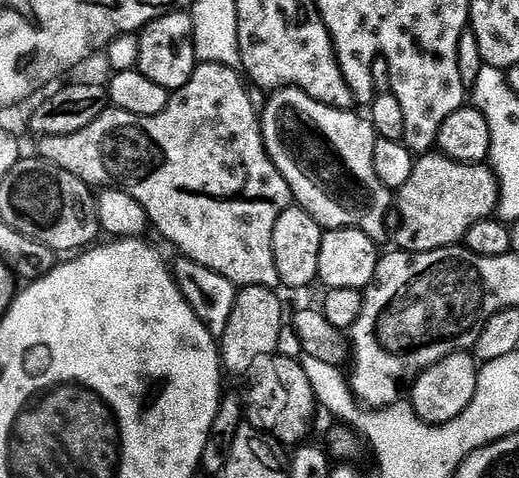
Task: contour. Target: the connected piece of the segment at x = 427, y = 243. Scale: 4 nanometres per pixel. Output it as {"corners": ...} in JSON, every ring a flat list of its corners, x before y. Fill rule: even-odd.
{"corners":[[442,154,420,155,413,166,413,174,409,174,409,182,397,192,399,229,393,232,394,247,401,252,418,254,458,245,473,222,486,220,496,211,498,200,499,185,490,167,482,163,462,164]]}

